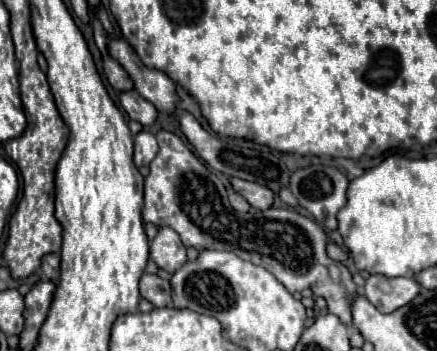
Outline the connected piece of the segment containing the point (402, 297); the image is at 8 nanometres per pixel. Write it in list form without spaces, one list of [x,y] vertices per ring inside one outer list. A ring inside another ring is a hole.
[[[371,274],[365,280],[365,296],[379,312],[393,312],[403,304],[409,304],[421,290],[421,286],[413,278],[385,278],[379,274]]]

